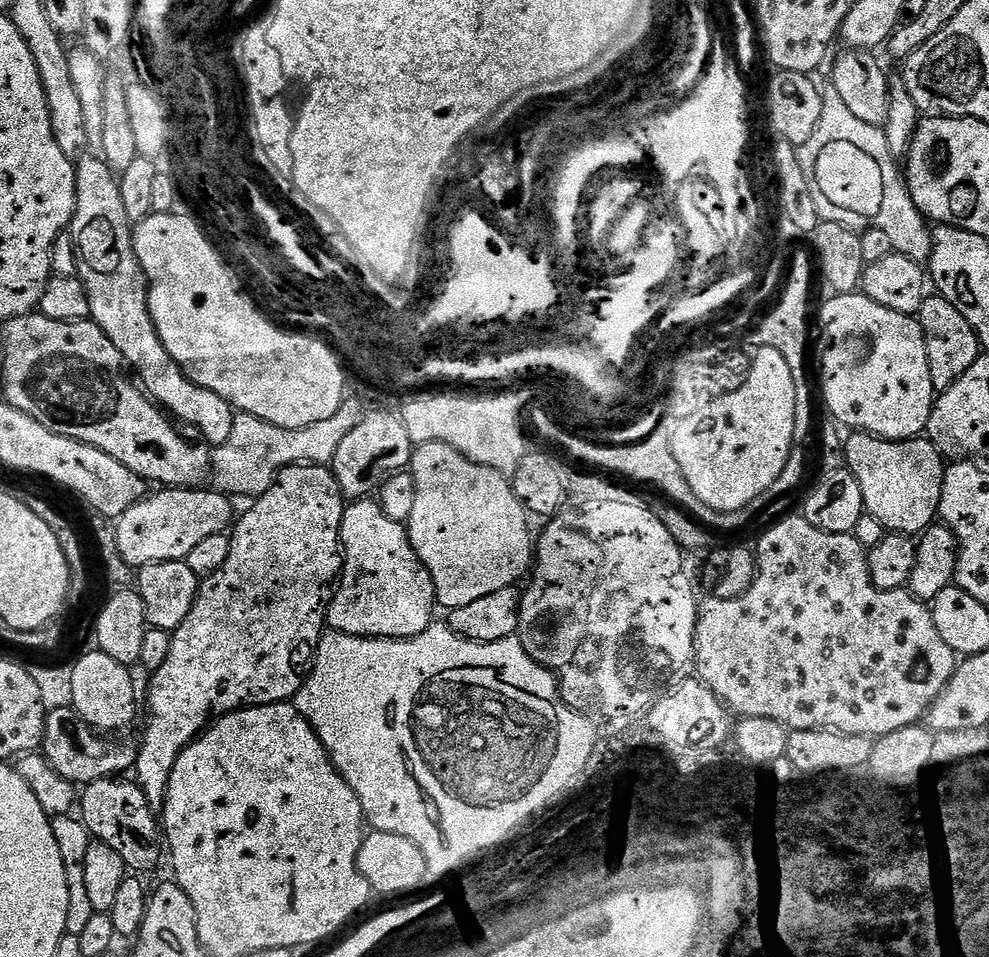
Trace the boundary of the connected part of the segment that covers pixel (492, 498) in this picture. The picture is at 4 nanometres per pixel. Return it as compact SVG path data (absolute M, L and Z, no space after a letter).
M445 444L419 445L412 454L410 473L413 476L414 486L416 487L416 497L414 498L414 510L410 511L410 516L406 523L408 541L414 546L418 558L424 563L426 570L430 570L430 578L434 582L436 599L441 609L451 610L458 606L466 606L469 602L474 602L478 598L486 598L486 594L494 594L494 590L513 587L517 583L515 580L522 579L521 581L523 581L529 575L534 563L534 536L528 533L530 516L522 501L516 497L516 491L512 489L509 477L505 473L495 472L493 468L470 462L461 452Z

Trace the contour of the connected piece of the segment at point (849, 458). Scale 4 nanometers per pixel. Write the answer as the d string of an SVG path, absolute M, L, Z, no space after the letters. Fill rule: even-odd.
M853 431L845 437L842 456L845 465L854 473L862 487L864 509L872 517L882 522L884 528L892 534L919 537L921 532L937 519L942 498L942 482L944 481L945 457L927 438L911 440L888 440L868 432Z

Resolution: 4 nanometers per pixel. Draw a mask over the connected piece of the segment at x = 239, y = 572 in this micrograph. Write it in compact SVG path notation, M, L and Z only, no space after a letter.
M291 464L276 474L276 479L260 496L255 497L252 509L244 517L235 521L230 532L230 554L221 568L214 574L203 577L200 581L200 592L196 595L190 614L186 614L186 622L178 626L172 633L170 654L166 662L162 662L159 670L151 673L152 685L148 688L148 725L144 728L144 741L141 739L136 754L134 769L135 783L139 784L142 794L146 794L146 802L153 810L164 807L164 799L168 793L168 783L174 762L180 757L180 752L188 747L201 732L205 731L217 718L236 712L240 708L255 708L257 704L282 704L291 701L300 690L302 676L299 676L300 663L320 643L322 633L326 628L328 606L332 599L334 585L337 583L342 567L342 549L340 546L340 527L346 507L346 497L338 486L336 475L331 467L323 464Z

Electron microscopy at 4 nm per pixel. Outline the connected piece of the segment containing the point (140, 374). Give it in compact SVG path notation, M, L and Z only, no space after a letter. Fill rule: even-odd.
M81 155L75 161L76 205L72 214L70 231L74 242L74 254L76 255L76 275L80 277L88 295L90 319L100 327L102 334L106 334L106 338L110 338L110 342L114 342L118 354L124 359L125 365L134 373L135 379L142 385L143 391L169 417L175 418L181 425L183 425L182 423L189 424L194 431L200 432L201 438L205 440L201 441L205 445L215 446L226 442L233 426L234 409L228 401L223 400L218 394L198 387L184 373L184 369L178 366L178 362L174 362L174 358L170 358L166 346L162 346L162 338L158 338L158 330L150 318L148 280L144 276L144 271L132 245L134 228L126 214L126 206L122 206L122 194L120 193L117 173L113 172L108 167L107 160L99 155L96 155L97 157L88 155Z

